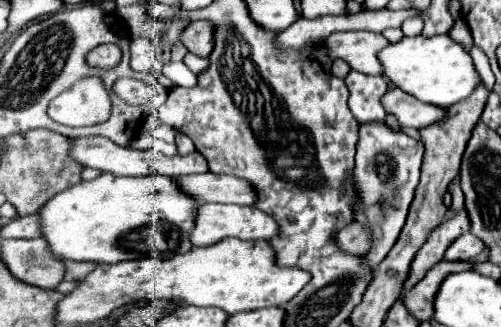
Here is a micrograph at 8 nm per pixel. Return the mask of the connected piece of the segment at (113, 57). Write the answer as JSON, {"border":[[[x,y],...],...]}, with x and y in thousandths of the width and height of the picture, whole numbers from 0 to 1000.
{"border":[[[226,131],[196,138],[176,162],[176,199],[184,205],[228,205],[228,193],[240,193],[240,144]]]}

